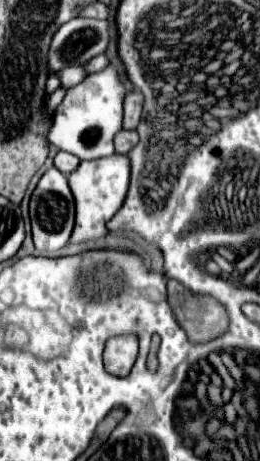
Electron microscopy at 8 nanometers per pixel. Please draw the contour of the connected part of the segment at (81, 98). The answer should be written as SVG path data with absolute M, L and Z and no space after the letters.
M113 66L97 74L89 74L83 82L69 88L63 102L53 112L53 122L47 132L47 142L63 152L75 154L79 160L95 160L115 154L113 136L121 130L125 86Z

